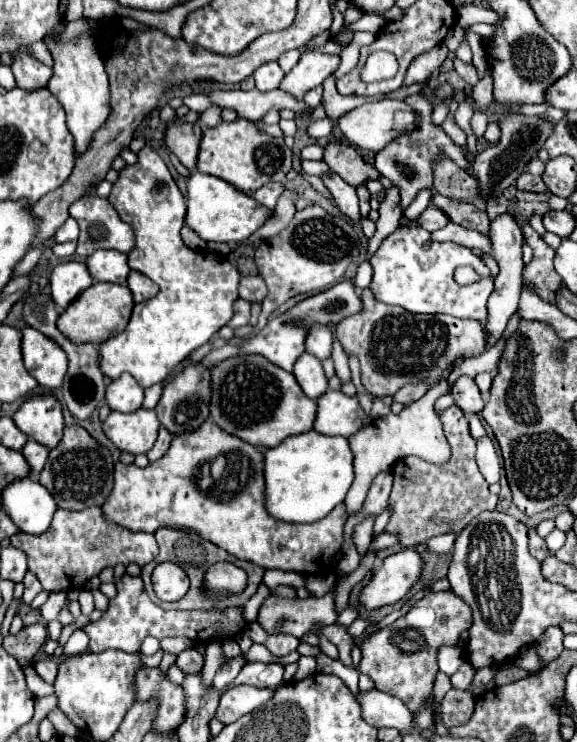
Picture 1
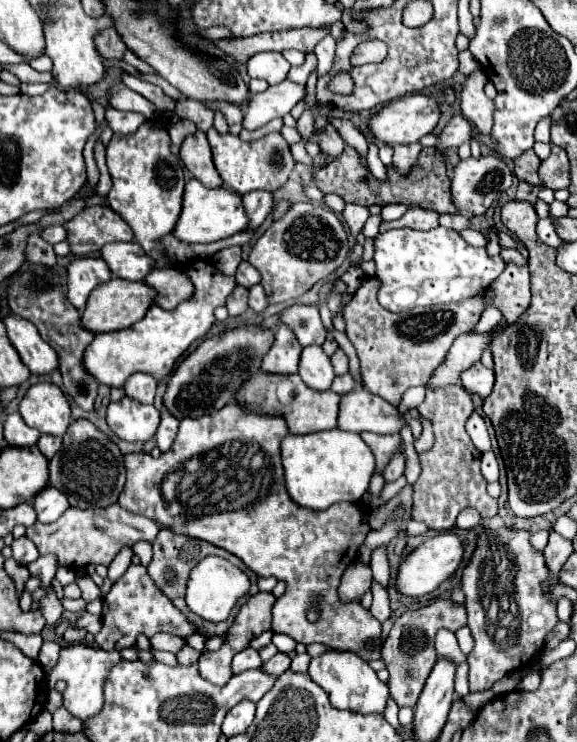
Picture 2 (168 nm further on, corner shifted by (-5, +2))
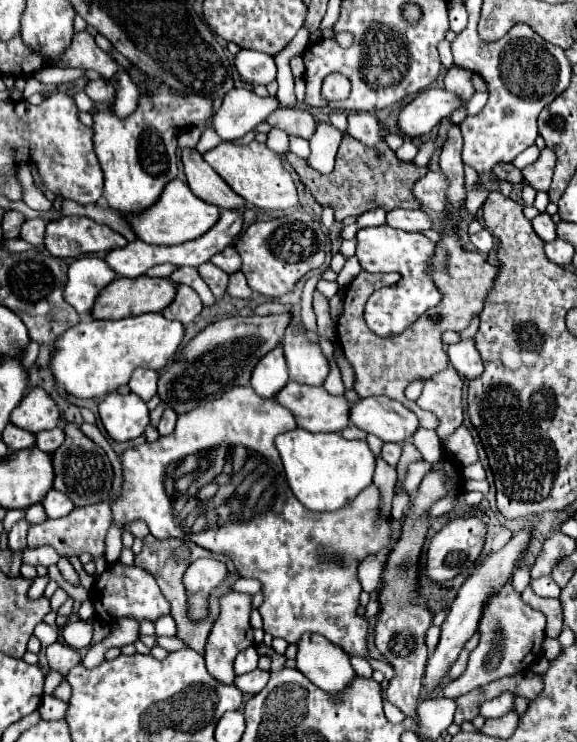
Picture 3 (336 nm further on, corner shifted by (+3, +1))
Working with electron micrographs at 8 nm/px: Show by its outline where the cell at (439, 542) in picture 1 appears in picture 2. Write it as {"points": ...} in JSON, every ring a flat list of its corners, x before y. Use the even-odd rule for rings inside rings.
{"points":[[465,508,465,510,459,514,455,526,457,526,459,530,471,530,471,528,475,528,479,522,481,522,479,514,477,514,473,508]]}

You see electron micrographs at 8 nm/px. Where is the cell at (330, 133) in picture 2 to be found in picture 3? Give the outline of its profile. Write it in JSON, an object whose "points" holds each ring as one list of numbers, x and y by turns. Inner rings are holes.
{"points":[[279,107,277,111,273,111,273,115,269,115,267,123,271,127,283,129,287,135,297,135,303,139,309,139,317,127,315,119,309,111,291,109,291,107]]}

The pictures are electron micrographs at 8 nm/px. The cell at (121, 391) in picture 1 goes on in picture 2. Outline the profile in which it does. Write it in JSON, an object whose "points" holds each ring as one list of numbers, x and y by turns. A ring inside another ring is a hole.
{"points":[[131,374,129,382,125,382,125,394,141,404,151,404,157,390,157,380,149,374]]}

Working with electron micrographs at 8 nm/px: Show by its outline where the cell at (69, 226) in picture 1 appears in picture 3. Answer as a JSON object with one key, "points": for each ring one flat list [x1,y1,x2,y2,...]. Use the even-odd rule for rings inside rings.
{"points":[[35,217,35,219,27,219,21,227,21,239,25,239,27,243,31,245,41,245,43,243,43,237,45,237,45,221,41,217]]}

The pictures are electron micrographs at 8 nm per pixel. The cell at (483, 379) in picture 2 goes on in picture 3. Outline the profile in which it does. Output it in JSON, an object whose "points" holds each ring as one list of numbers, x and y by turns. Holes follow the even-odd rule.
{"points":[[473,337,471,339,461,339,455,345,449,345,447,355,449,355,451,365,457,367,457,371,467,379,473,379,473,377,483,373,481,355,479,355,479,351,475,347,475,339]]}

